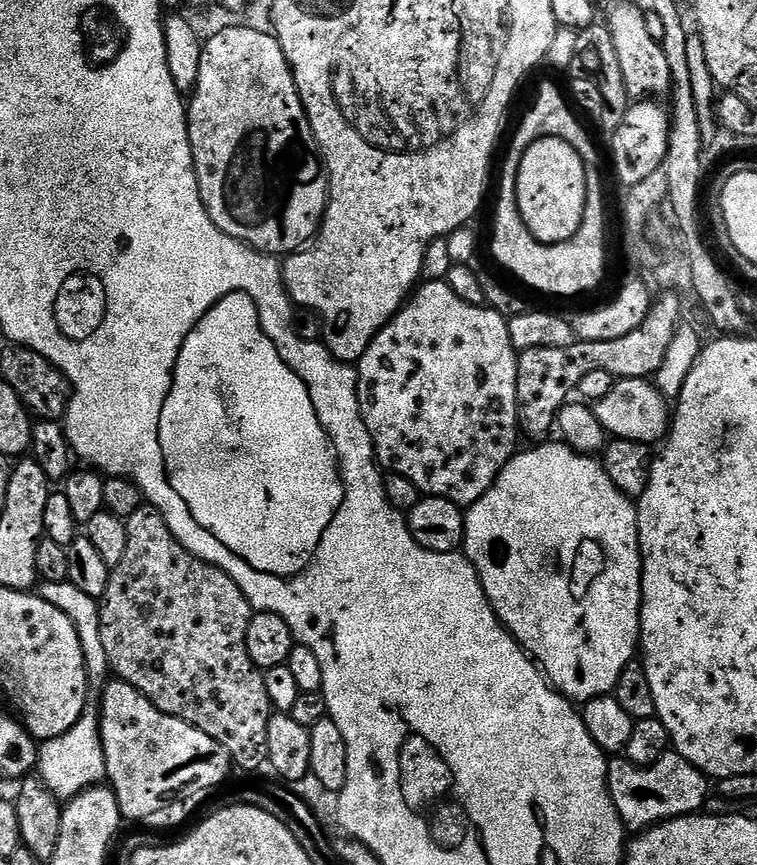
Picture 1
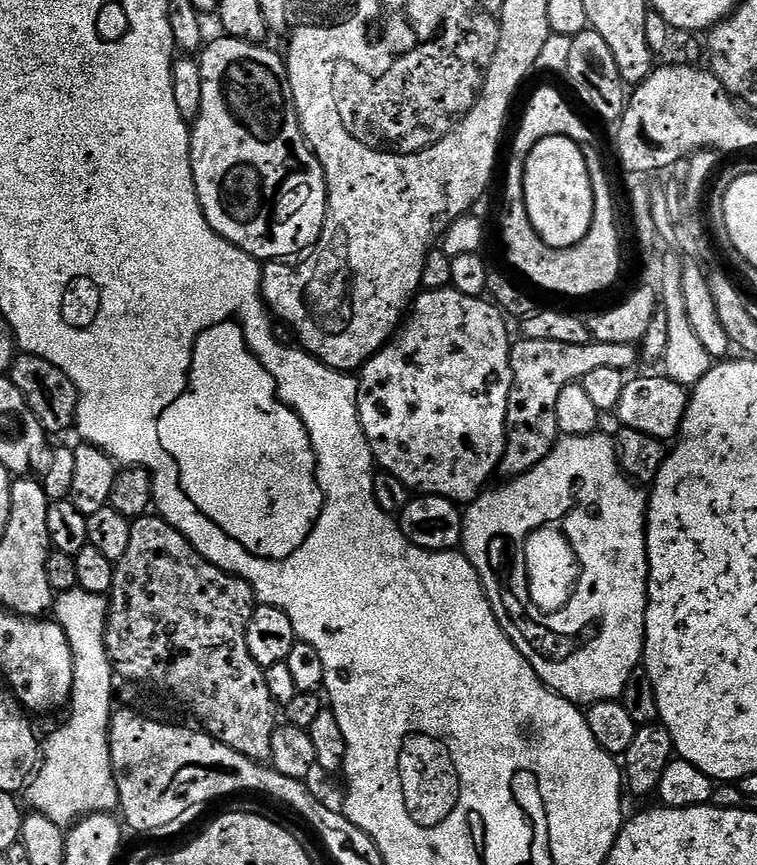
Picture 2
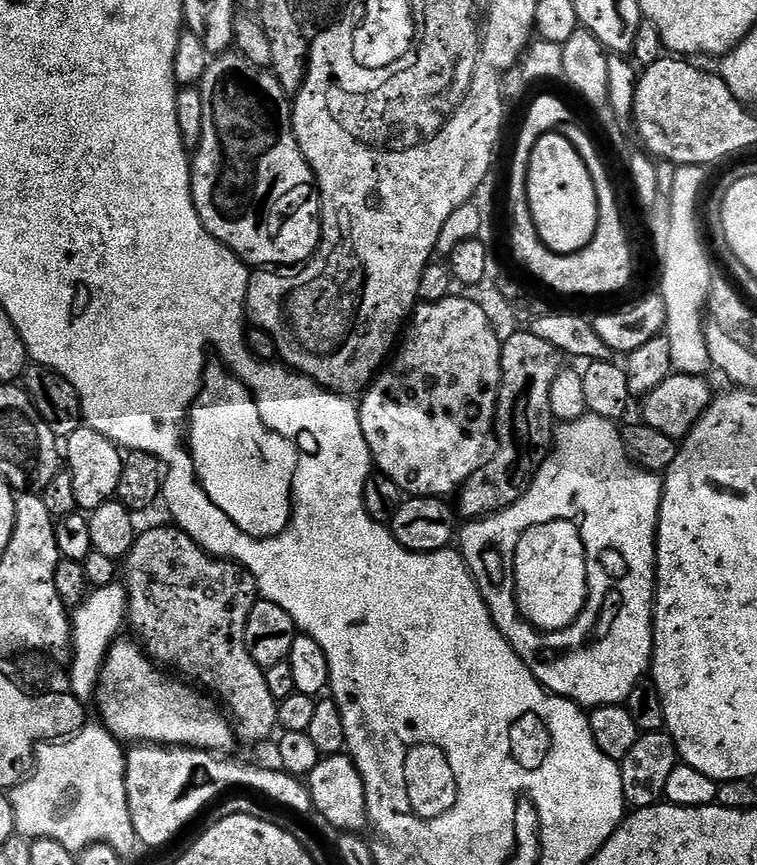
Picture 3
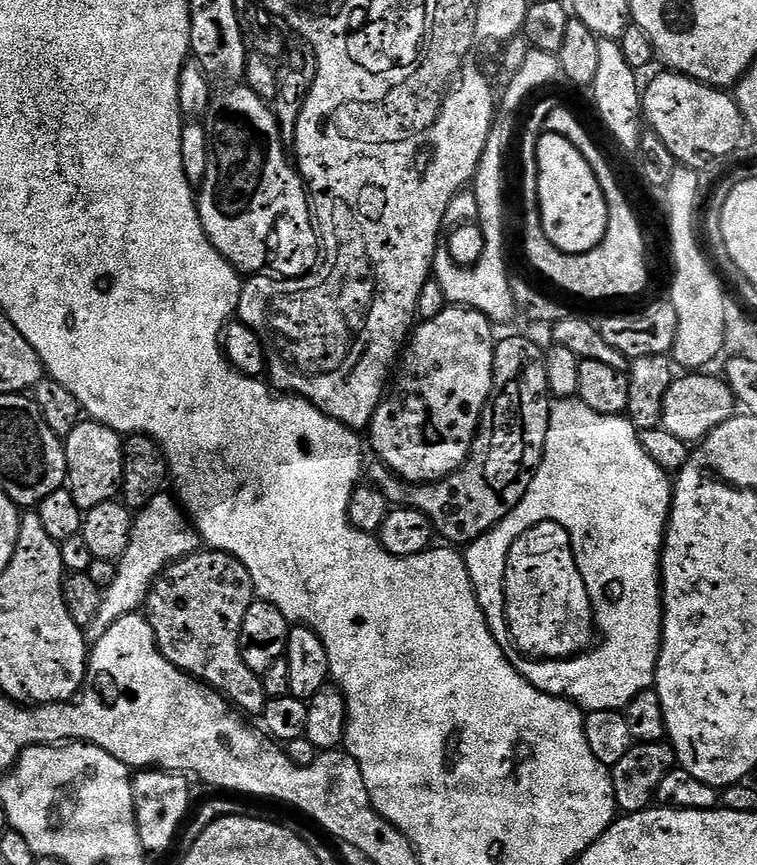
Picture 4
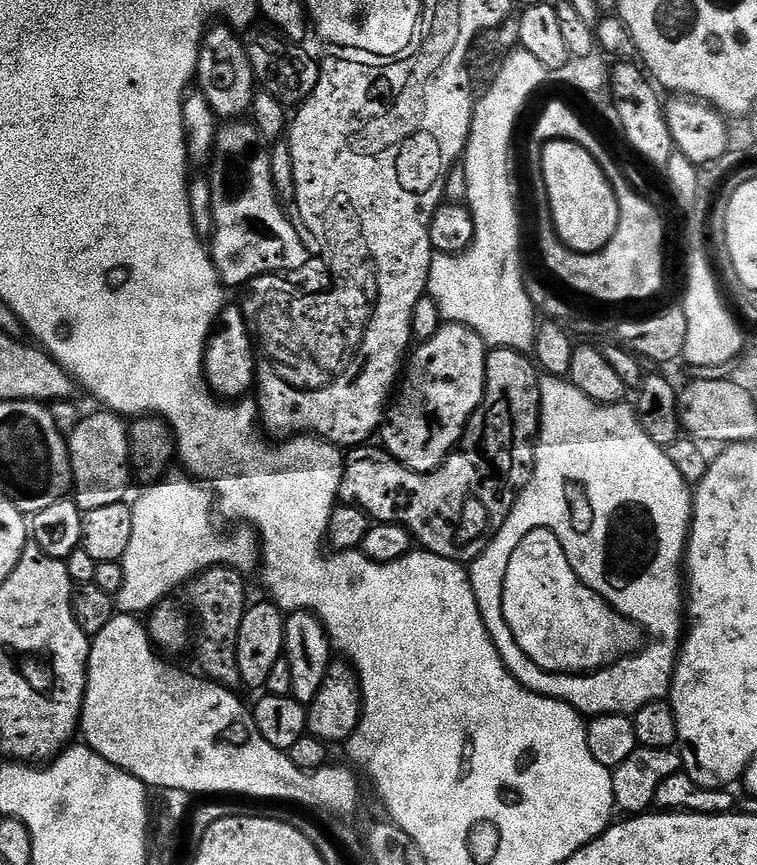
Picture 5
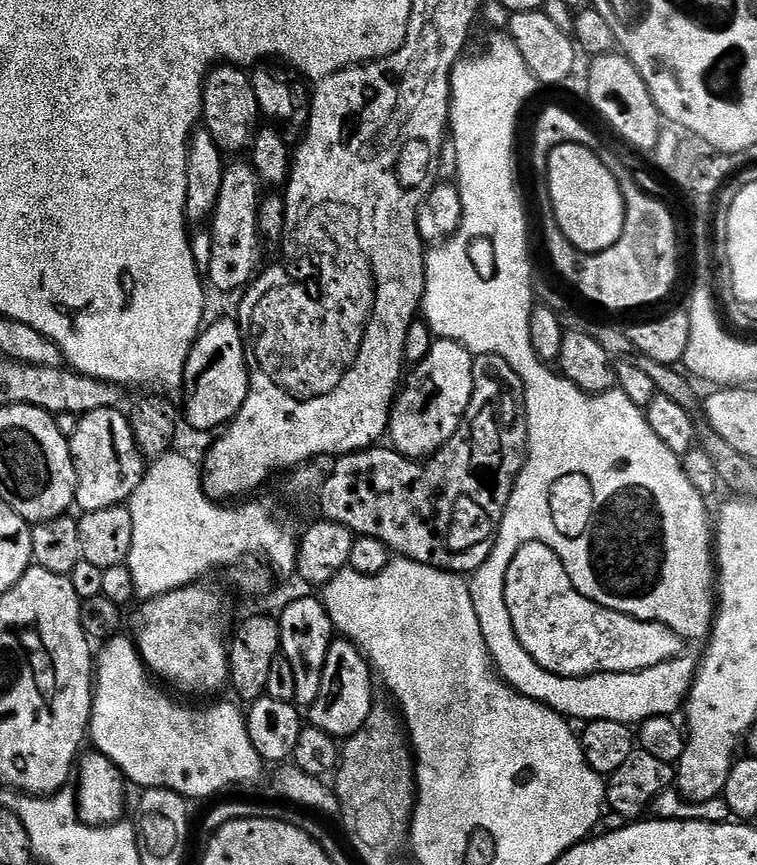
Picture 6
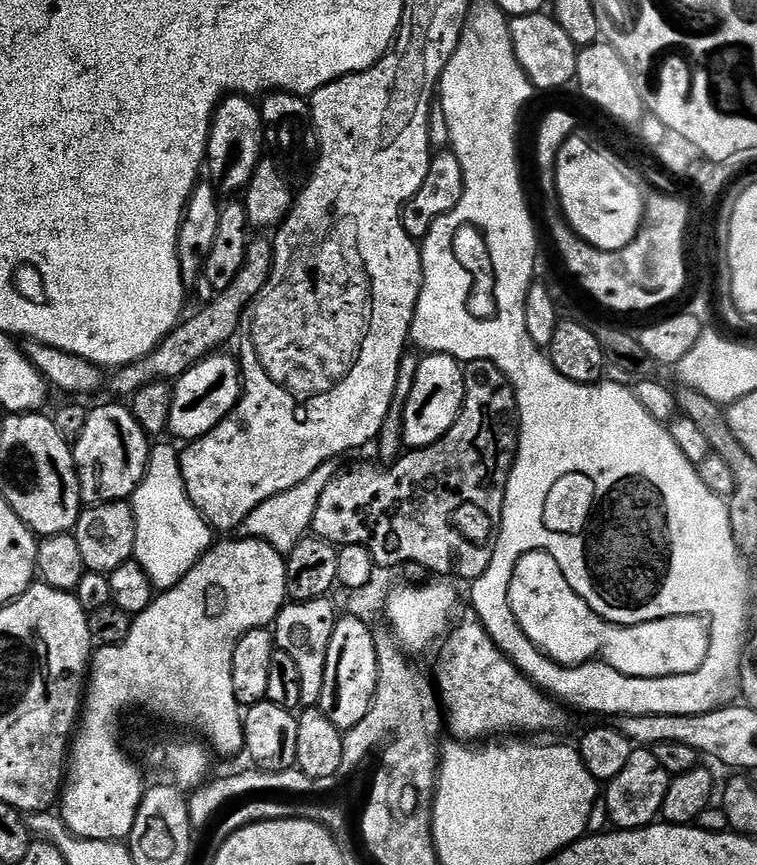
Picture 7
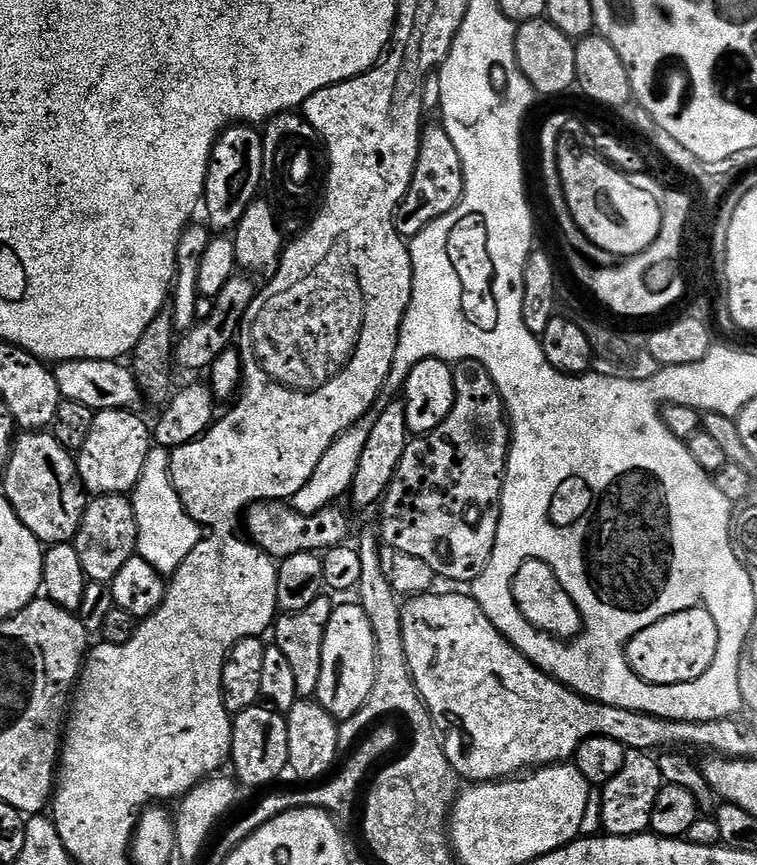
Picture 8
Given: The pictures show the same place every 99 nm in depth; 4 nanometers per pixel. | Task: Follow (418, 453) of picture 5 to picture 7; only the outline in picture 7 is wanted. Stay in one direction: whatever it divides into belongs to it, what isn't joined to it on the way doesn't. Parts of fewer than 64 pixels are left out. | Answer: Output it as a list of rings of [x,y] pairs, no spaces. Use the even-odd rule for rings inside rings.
[[[441,352],[425,355],[418,366],[404,410],[403,443],[409,449],[425,448],[454,426],[464,405],[464,370],[461,361]]]

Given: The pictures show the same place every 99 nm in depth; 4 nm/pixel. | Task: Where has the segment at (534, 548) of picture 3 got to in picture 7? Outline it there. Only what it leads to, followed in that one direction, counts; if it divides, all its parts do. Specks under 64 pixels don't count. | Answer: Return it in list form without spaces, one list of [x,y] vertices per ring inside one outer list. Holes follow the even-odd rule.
[[[531,551],[518,560],[511,575],[508,597],[519,628],[549,660],[564,667],[600,659],[627,677],[678,677],[696,673],[709,653],[710,630],[701,617],[671,616],[629,625],[602,619],[573,590],[558,562],[544,551]]]

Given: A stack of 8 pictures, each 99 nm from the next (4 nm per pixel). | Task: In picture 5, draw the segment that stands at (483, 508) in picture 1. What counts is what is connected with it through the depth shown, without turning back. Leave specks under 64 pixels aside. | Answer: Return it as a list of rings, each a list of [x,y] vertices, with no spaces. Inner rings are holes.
[[[545,375],[541,379],[540,434],[536,441],[536,465],[532,471],[532,477],[530,478],[530,482],[520,491],[520,497],[516,499],[512,513],[508,515],[506,522],[496,531],[496,537],[488,543],[486,550],[480,557],[471,561],[470,564],[472,589],[476,595],[478,610],[482,614],[486,630],[490,634],[490,638],[502,658],[502,662],[510,670],[510,674],[514,674],[516,681],[523,688],[527,688],[528,691],[537,692],[539,696],[549,696],[555,700],[566,702],[570,707],[575,708],[577,712],[588,718],[595,718],[597,716],[628,716],[629,714],[634,714],[638,709],[650,702],[665,699],[672,691],[672,675],[676,669],[676,658],[678,649],[682,643],[682,633],[686,628],[686,588],[682,583],[682,565],[684,563],[684,553],[688,546],[688,529],[692,526],[693,489],[682,478],[682,474],[678,474],[678,469],[675,468],[674,462],[670,462],[667,451],[661,448],[659,444],[650,442],[650,434],[646,434],[646,430],[642,430],[635,411],[629,405],[627,408],[626,405],[627,403],[624,402],[619,404],[599,404],[598,402],[594,402],[590,398],[586,398],[586,394],[582,394],[582,390],[575,388],[572,381],[567,378]],[[533,528],[545,528],[548,531],[552,531],[557,536],[558,542],[562,544],[566,558],[569,559],[570,566],[573,567],[578,578],[590,590],[596,591],[614,611],[620,612],[625,619],[639,626],[647,635],[649,632],[657,640],[657,644],[650,645],[648,649],[645,647],[643,650],[637,651],[633,655],[625,656],[624,659],[608,667],[604,667],[599,671],[589,672],[585,675],[564,675],[562,673],[544,672],[543,669],[527,657],[526,653],[520,648],[517,648],[514,636],[510,632],[510,627],[506,624],[506,618],[503,617],[503,582],[506,578],[507,566],[510,565],[510,558],[514,554],[515,547],[522,541],[522,538],[526,537],[528,531]]]

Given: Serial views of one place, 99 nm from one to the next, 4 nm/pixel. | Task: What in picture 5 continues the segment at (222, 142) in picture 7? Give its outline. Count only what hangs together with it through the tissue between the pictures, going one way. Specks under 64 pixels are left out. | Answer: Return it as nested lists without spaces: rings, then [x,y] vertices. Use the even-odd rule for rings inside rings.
[[[215,27],[205,31],[204,41],[200,43],[194,84],[206,102],[210,102],[210,110],[214,110],[217,118],[224,122],[236,122],[251,113],[252,99],[258,91],[256,75],[250,66],[243,39],[231,27]]]

